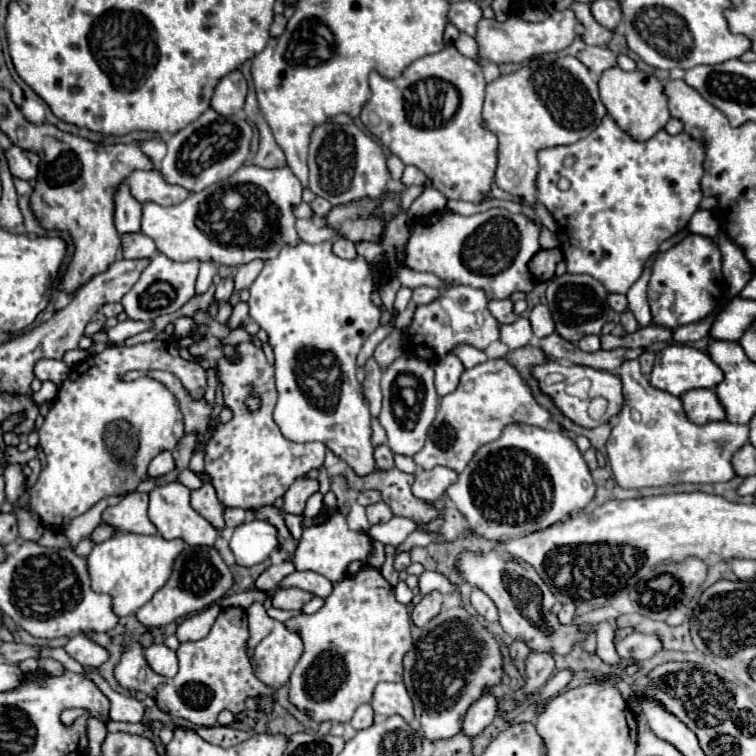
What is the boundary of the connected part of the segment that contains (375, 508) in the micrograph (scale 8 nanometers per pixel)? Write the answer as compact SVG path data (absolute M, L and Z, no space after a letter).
M380 501L380 503L374 503L374 505L368 505L368 507L366 507L366 517L368 517L368 521L374 525L374 523L386 523L386 521L390 521L394 515L392 515L390 507Z

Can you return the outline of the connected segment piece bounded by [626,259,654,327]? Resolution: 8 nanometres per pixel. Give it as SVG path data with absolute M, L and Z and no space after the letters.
M652 259L646 263L644 275L642 275L642 277L630 287L630 291L626 293L630 311L634 313L636 321L638 321L642 327L652 327L652 325L654 325L654 323L652 323L652 315L650 315L650 307L648 307L648 299L646 299L646 285L648 285L650 265L652 265Z

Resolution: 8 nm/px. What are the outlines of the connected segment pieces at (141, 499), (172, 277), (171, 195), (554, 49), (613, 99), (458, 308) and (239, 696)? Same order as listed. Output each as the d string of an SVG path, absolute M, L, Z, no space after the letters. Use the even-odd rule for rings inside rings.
M132 493L126 495L118 505L108 507L102 513L102 521L116 527L116 531L132 531L132 533L144 533L154 535L156 527L148 521L148 501L144 493Z
M158 253L150 259L150 265L142 271L140 279L134 283L134 287L124 295L122 307L130 319L156 319L158 315L172 315L176 309L180 309L192 295L194 295L194 283L198 275L200 263L196 261L172 261L166 255Z
M134 171L128 177L128 187L132 197L138 203L158 203L162 207L172 207L182 203L190 193L186 193L182 187L172 187L164 183L162 175L154 171Z
M568 7L564 11L552 11L540 23L528 23L520 17L508 17L504 23L498 23L492 19L482 19L476 41L480 45L480 55L486 61L492 61L498 65L500 63L526 63L534 57L544 57L548 53L558 53L558 51L566 49L578 37L578 33L574 29L576 25L580 25L580 21L576 19L576 13L572 11L572 7Z
M612 67L602 73L598 87L600 87L600 99L606 105L608 115L634 141L652 139L660 129L664 129L664 125L670 119L664 83L658 81L654 75L646 75L642 71L622 71L620 67Z
M469 285L450 287L441 293L436 303L430 303L428 307L418 307L414 311L414 321L402 335L402 341L410 355L426 359L430 363L438 361L448 353L454 353L458 345L472 345L484 351L490 343L498 339L500 323L490 315L484 291Z
M230 607L218 615L210 633L204 639L190 643L190 651L178 651L180 671L174 679L160 677L148 667L144 649L138 641L132 641L122 649L120 661L114 667L114 677L122 687L144 691L146 695L154 697L156 705L162 711L170 713L172 717L188 719L194 725L210 727L216 723L216 717L222 709L238 713L244 709L246 697L272 693L272 689L264 687L254 675L252 663L248 657L248 647L246 647L248 637L250 633L248 633L246 611L240 607ZM140 673L144 673L142 679L140 679Z

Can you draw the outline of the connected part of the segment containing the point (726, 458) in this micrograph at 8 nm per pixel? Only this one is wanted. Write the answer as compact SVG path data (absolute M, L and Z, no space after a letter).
M638 361L622 363L620 379L626 401L618 415L618 425L614 425L606 443L610 467L620 487L664 487L678 481L726 483L736 477L732 457L738 449L748 445L748 425L734 425L730 421L706 425L692 423L682 409L682 401L654 389L640 373Z

